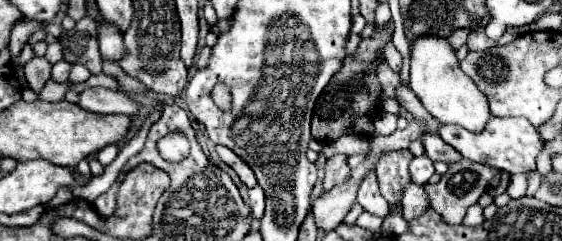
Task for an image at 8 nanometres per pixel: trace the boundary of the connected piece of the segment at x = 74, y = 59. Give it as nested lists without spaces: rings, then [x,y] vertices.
[[[86,16],[72,32],[60,38],[64,46],[64,60],[70,64],[84,64],[92,74],[102,72],[102,58],[98,52],[98,30],[96,22]]]

